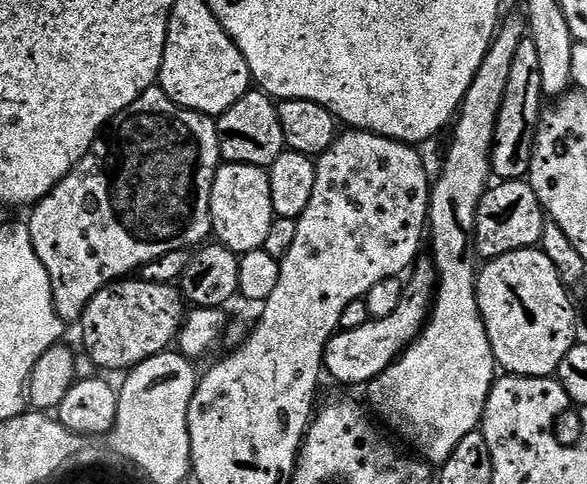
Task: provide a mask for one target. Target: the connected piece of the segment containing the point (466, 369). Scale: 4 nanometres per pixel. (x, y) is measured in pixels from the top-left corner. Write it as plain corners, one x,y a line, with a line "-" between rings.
504,18
489,53
485,53
485,61
481,61
481,69
477,69
477,77
473,77
473,85
469,85
469,93
465,93
463,104
460,105
458,116
453,123
455,132
451,135
451,148
443,159
443,172
440,173
439,180
434,180
431,189
429,247
431,243
430,254
435,260
435,270
439,273
439,285
435,292
431,316
428,317
423,332
403,350
403,354
365,387
368,399
366,402
370,410
380,420
383,418
389,426
396,427
400,437
405,442
412,443
420,451
416,452
431,465
442,465
453,453
453,449
461,445
461,440
469,437
469,433
473,433
482,424
491,386
497,378
495,354
479,312
475,292
477,252
473,240
479,206
493,179
491,150
495,140
497,117
509,89
517,49
521,49
521,41
528,38
528,35
529,23
526,18

